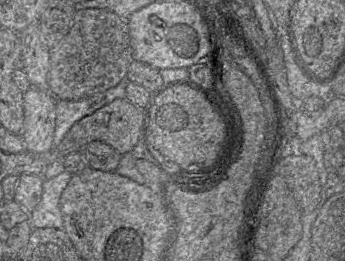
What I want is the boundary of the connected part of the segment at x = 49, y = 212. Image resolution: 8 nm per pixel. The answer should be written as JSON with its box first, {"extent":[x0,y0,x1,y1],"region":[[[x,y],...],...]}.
{"extent":[29,171,71,228],"region":[[[64,171],[51,179],[43,180],[40,202],[29,216],[32,228],[63,228],[60,197],[71,176],[71,173]]]}

